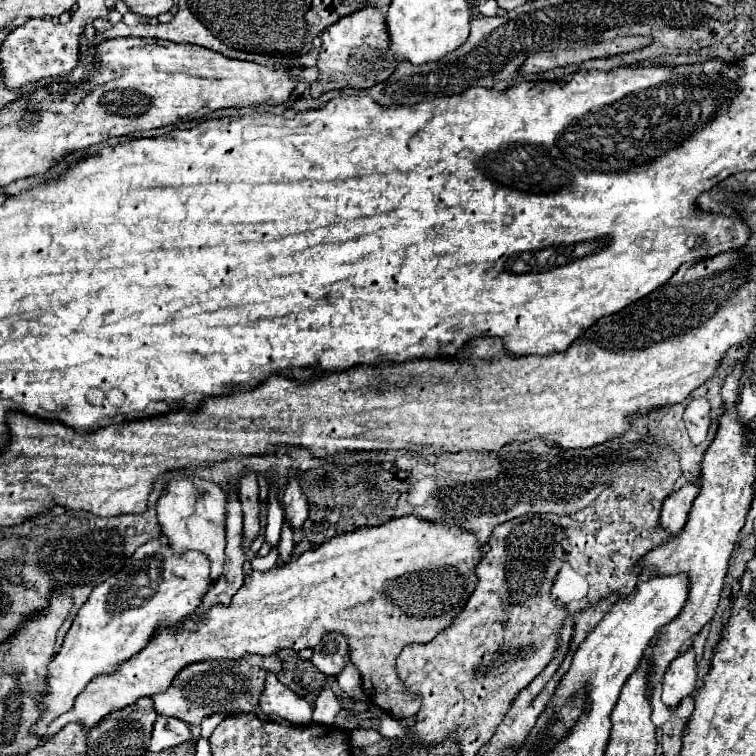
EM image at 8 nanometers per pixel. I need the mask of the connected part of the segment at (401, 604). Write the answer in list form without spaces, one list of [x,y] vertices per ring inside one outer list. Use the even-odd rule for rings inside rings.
[[[402,516],[376,528],[360,528],[350,534],[340,534],[326,540],[318,548],[304,552],[298,560],[278,564],[268,572],[252,572],[246,576],[244,586],[236,592],[230,606],[210,608],[210,612],[204,612],[198,620],[188,618],[182,632],[174,632],[174,628],[178,628],[176,624],[162,628],[162,632],[158,632],[158,636],[154,636],[154,640],[150,640],[150,644],[134,656],[134,660],[128,660],[128,664],[124,664],[114,676],[94,678],[78,696],[74,708],[50,724],[44,740],[50,740],[68,722],[82,722],[84,728],[92,728],[106,714],[126,708],[140,698],[150,698],[164,692],[172,678],[188,664],[206,660],[240,660],[242,656],[254,654],[270,656],[282,648],[314,648],[324,632],[340,632],[350,640],[352,662],[360,670],[362,688],[372,704],[394,718],[414,716],[414,712],[418,712],[418,700],[410,700],[410,696],[402,692],[402,680],[398,680],[396,674],[396,658],[400,648],[410,644],[426,644],[452,624],[476,588],[478,580],[474,568],[482,556],[484,550],[478,546],[474,536],[462,532],[460,528],[442,528],[422,522],[416,516]]]

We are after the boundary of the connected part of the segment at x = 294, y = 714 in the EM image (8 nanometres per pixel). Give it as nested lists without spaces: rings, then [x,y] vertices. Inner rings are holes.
[[[266,672],[266,684],[260,696],[260,708],[264,714],[278,714],[290,724],[312,722],[312,706],[296,692],[290,692],[290,688],[280,684],[272,672]]]

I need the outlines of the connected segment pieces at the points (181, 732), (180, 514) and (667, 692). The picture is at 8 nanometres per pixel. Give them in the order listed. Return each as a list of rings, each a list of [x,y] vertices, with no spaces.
[[[158,716],[152,728],[152,738],[150,738],[150,752],[160,752],[172,746],[178,746],[182,742],[192,740],[192,732],[190,726],[186,726],[186,722],[170,718],[170,716]]]
[[[178,474],[158,500],[158,522],[170,548],[182,556],[186,550],[198,550],[210,560],[210,580],[216,582],[224,570],[226,548],[226,490],[198,476]]]
[[[688,650],[680,654],[668,666],[662,680],[662,702],[668,708],[676,708],[686,696],[696,690],[696,658],[694,652]]]

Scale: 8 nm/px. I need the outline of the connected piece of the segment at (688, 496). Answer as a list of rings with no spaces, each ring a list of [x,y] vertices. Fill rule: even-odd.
[[[686,482],[666,498],[666,504],[662,506],[662,528],[670,536],[676,536],[684,528],[696,496],[698,496],[698,484]]]

